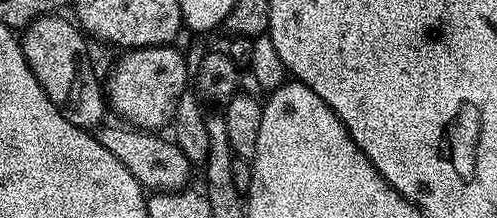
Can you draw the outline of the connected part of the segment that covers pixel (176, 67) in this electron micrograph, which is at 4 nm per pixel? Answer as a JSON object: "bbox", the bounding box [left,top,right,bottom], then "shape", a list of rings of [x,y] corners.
{"bbox":[104,45,188,131],"shape":[[[172,45],[127,50],[113,67],[104,83],[104,95],[109,108],[133,128],[156,131],[177,112],[179,99],[187,90],[188,67],[183,55]]]}

